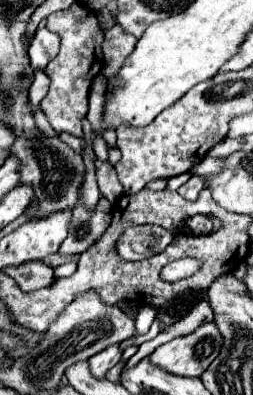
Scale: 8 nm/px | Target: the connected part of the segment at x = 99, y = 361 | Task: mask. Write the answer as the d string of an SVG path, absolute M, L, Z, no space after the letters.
M114 343L114 345L106 347L104 351L100 351L100 353L92 355L92 357L88 359L88 363L90 363L90 371L97 379L103 379L105 378L108 370L114 367L120 359L122 359L120 345L118 345L118 343Z

